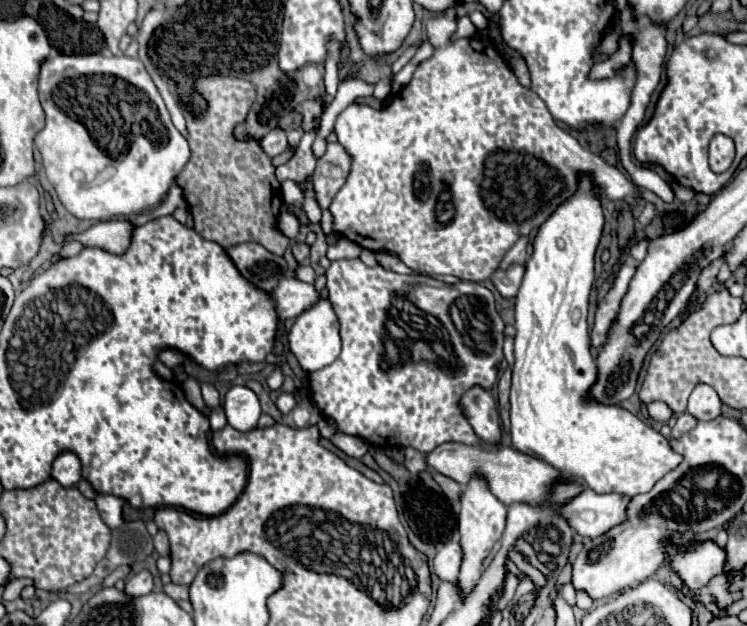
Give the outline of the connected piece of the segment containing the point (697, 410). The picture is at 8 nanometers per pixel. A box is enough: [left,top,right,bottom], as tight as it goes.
[688,384,722,420]

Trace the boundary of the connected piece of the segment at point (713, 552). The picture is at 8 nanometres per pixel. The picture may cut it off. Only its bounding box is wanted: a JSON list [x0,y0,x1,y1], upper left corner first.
[670,540,726,590]

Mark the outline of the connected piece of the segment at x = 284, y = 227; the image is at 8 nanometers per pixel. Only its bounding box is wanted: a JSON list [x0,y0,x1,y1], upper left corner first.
[278,212,300,240]

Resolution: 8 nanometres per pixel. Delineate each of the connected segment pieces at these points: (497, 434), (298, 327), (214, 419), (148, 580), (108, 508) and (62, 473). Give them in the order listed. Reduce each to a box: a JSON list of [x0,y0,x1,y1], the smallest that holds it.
[[460,386,502,446],[288,300,340,372],[210,406,226,430],[126,570,154,596],[96,494,124,528],[52,452,80,488]]

